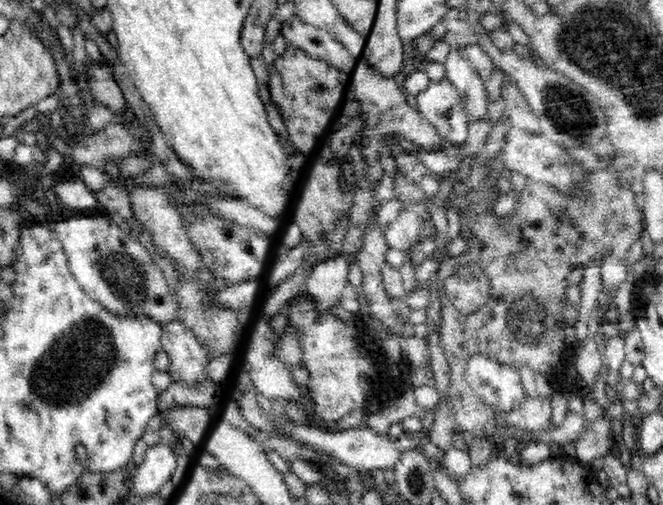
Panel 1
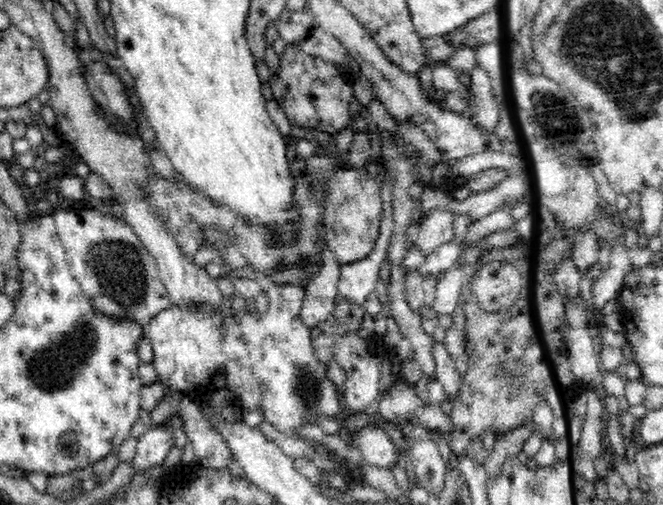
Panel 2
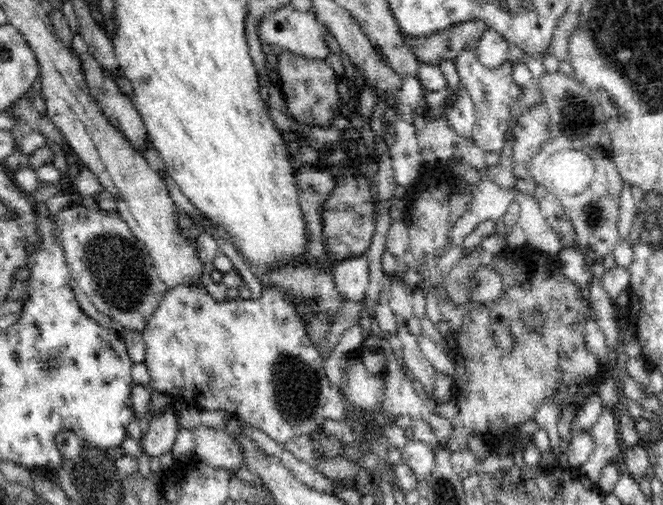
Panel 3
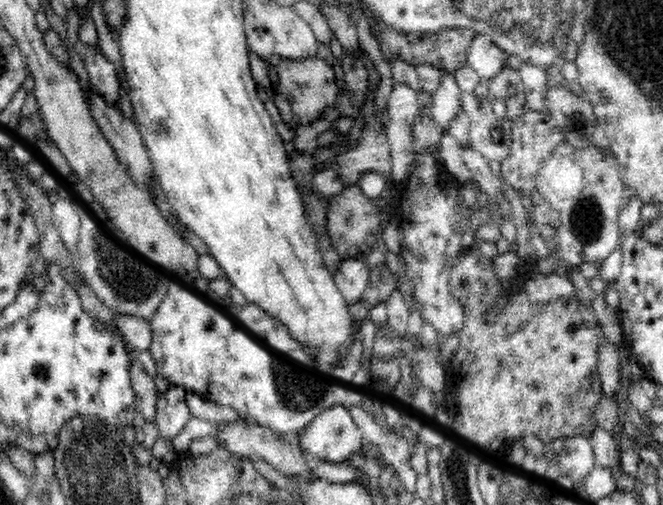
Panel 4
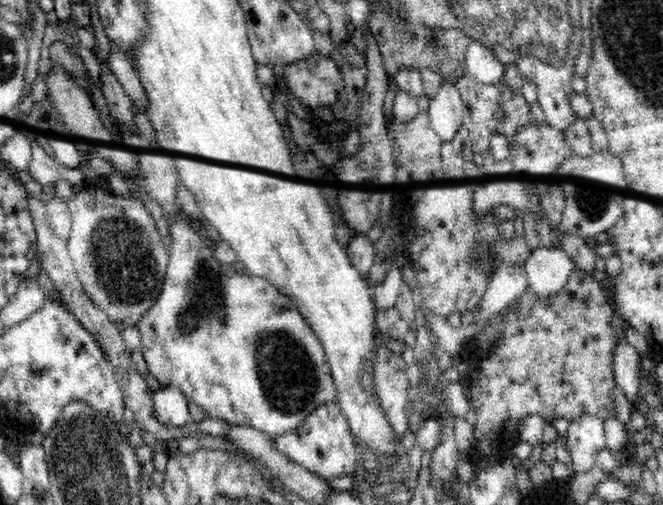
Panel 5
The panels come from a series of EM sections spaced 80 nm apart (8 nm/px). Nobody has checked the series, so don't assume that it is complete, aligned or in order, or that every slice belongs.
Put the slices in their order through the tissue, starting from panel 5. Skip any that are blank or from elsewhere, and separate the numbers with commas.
5, 4, 3, 2, 1

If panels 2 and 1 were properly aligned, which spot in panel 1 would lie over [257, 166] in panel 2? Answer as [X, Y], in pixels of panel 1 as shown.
[267, 174]

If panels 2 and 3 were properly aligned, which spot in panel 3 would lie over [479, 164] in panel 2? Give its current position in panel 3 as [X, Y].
[464, 167]

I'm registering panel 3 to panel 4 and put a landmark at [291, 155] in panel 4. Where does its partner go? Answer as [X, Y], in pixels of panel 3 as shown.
[295, 149]

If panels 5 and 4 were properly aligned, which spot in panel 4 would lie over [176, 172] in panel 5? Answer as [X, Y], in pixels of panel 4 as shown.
[166, 197]

